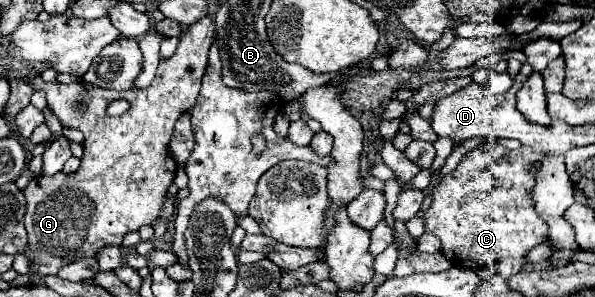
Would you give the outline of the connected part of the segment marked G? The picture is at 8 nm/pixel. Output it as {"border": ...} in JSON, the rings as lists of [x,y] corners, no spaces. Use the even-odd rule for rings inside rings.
{"border":[[[202,19],[194,25],[190,25],[182,37],[180,37],[180,45],[176,49],[176,53],[168,59],[160,59],[160,65],[156,69],[156,77],[152,81],[150,87],[146,89],[134,89],[134,91],[124,91],[124,93],[118,93],[118,91],[112,91],[112,89],[100,89],[100,87],[92,87],[88,89],[88,85],[84,83],[72,83],[72,85],[64,85],[64,83],[46,83],[40,75],[32,73],[30,75],[30,81],[34,83],[34,89],[42,89],[46,91],[46,99],[48,99],[48,107],[54,111],[54,115],[62,121],[64,127],[70,127],[70,129],[78,129],[84,133],[84,155],[82,155],[82,167],[72,173],[72,175],[66,175],[66,173],[56,173],[52,177],[34,177],[28,187],[24,189],[24,195],[26,195],[26,213],[24,213],[24,225],[26,225],[26,231],[28,231],[28,245],[26,245],[26,251],[24,255],[28,257],[28,261],[32,261],[32,267],[40,273],[40,275],[56,275],[66,263],[74,263],[74,259],[84,259],[84,257],[94,257],[104,245],[122,245],[122,239],[126,233],[130,231],[138,231],[142,225],[154,225],[154,221],[160,217],[160,211],[162,211],[162,203],[164,203],[164,197],[168,193],[168,187],[170,183],[174,181],[174,175],[176,175],[176,161],[172,157],[172,153],[168,151],[168,143],[170,143],[170,137],[172,137],[172,131],[174,131],[174,123],[178,121],[178,117],[182,113],[186,113],[188,109],[194,107],[196,103],[196,97],[200,93],[200,85],[202,85],[202,75],[206,71],[206,65],[208,65],[208,51],[210,51],[210,45],[214,41],[214,33],[216,33],[216,27],[210,19]],[[106,93],[108,93],[108,99],[126,99],[130,103],[130,109],[120,115],[120,117],[110,117],[106,113]],[[78,103],[84,103],[84,109],[74,109]]]}

